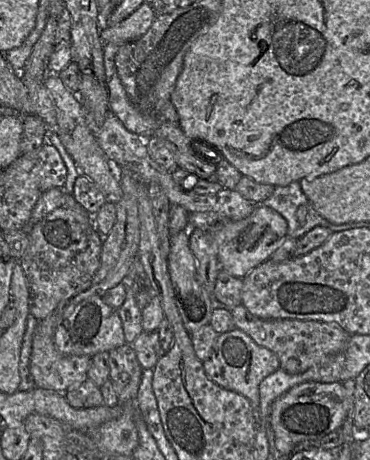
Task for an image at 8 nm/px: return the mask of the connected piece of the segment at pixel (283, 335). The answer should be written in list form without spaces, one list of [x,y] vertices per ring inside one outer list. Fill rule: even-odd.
[[[243,304],[230,310],[236,328],[249,335],[258,345],[275,353],[280,368],[289,374],[301,374],[311,367],[330,361],[346,348],[350,333],[337,323],[295,319],[261,319],[251,314]]]

